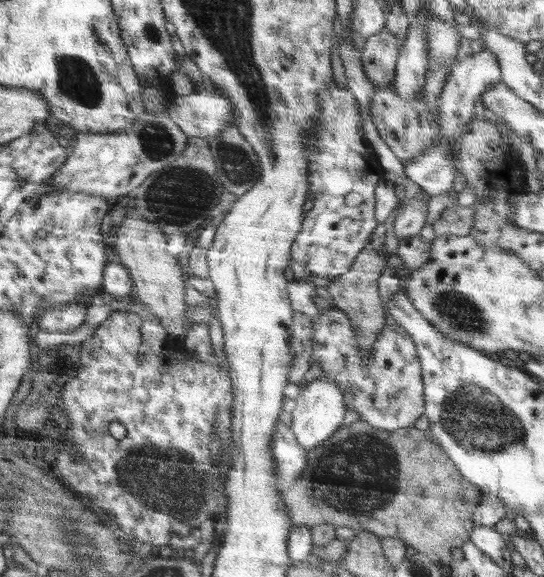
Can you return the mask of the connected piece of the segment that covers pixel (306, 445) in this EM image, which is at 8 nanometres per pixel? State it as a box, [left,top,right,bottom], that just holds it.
[290,375,346,451]

